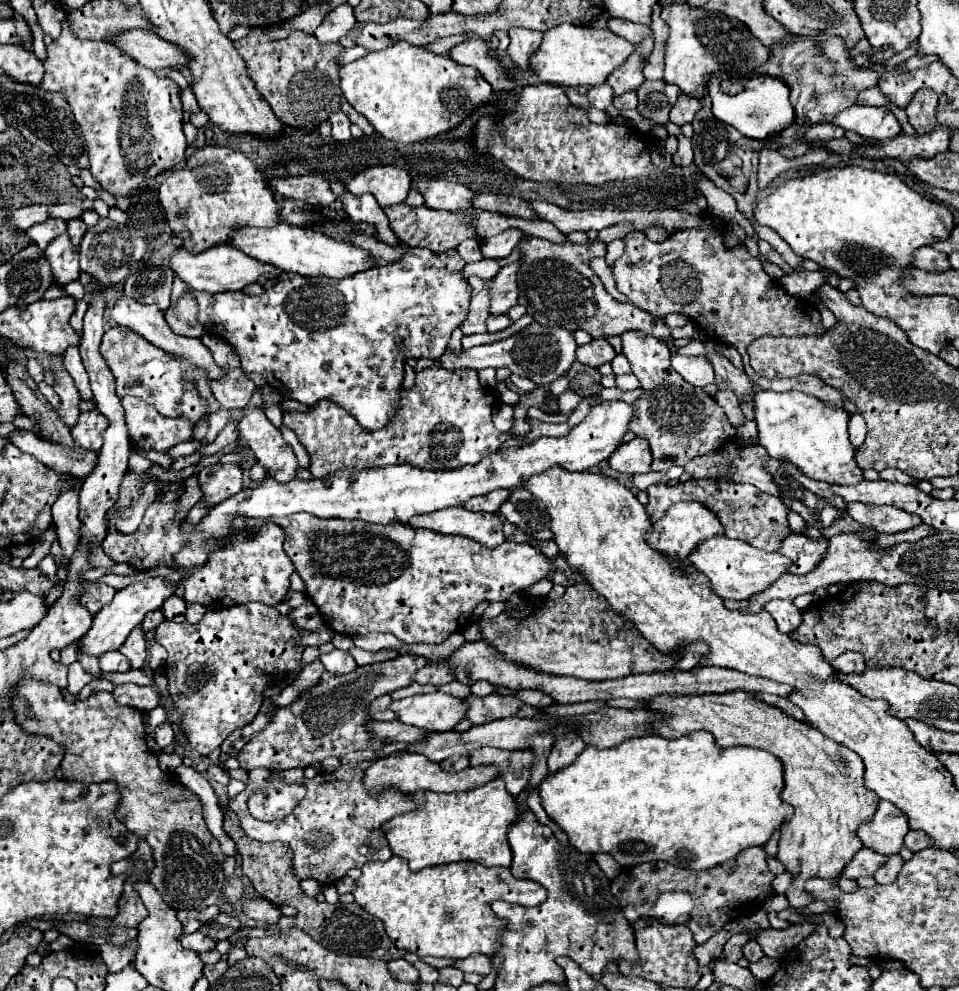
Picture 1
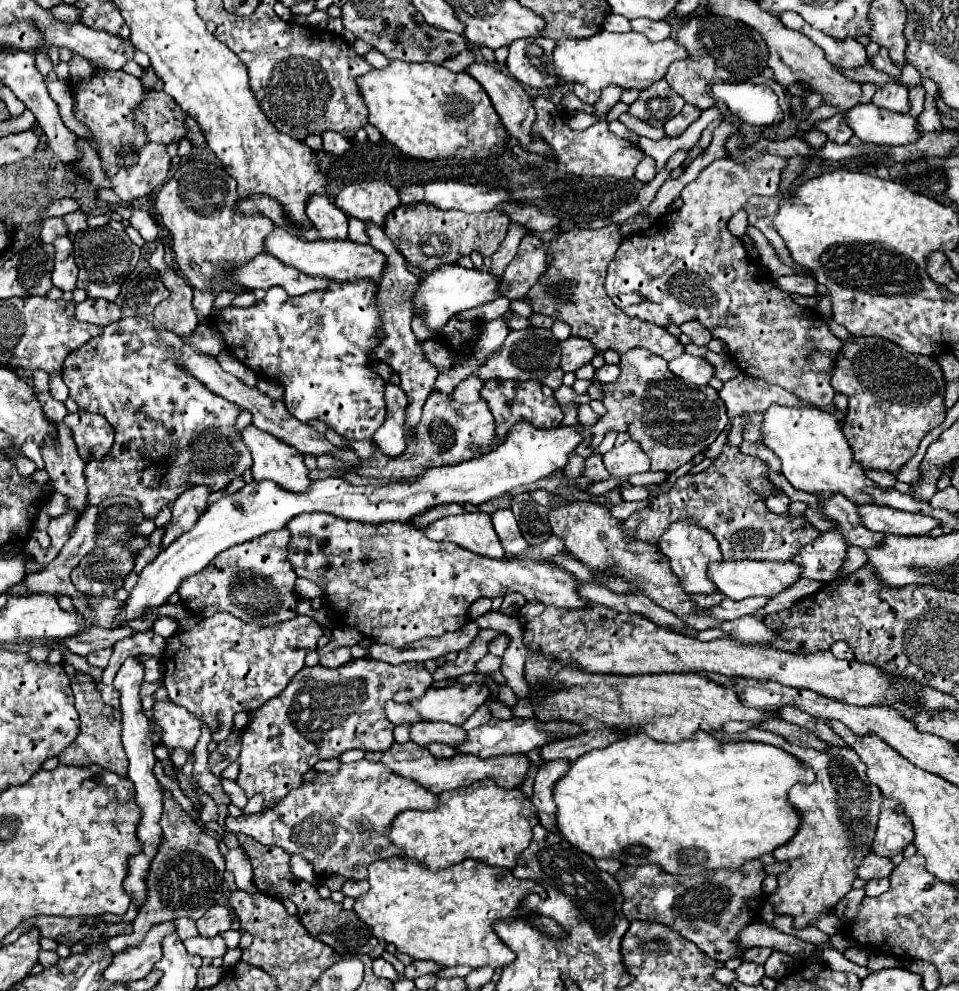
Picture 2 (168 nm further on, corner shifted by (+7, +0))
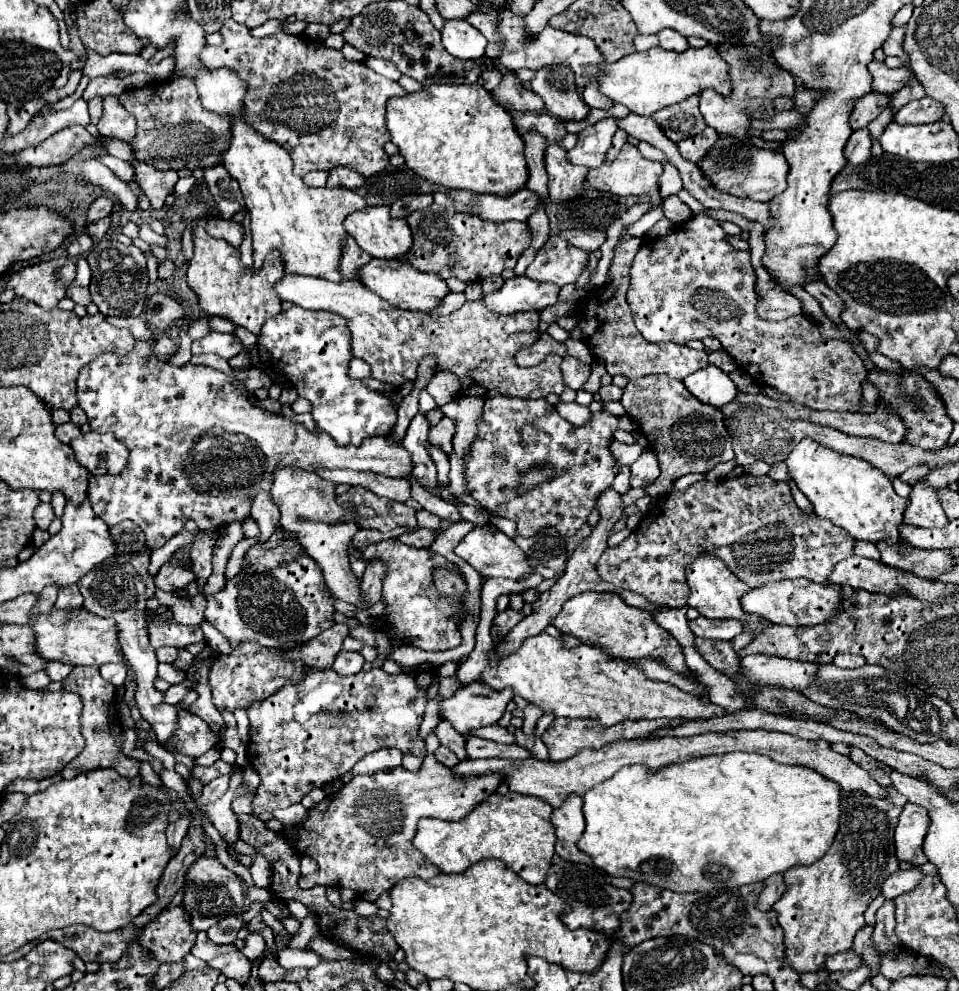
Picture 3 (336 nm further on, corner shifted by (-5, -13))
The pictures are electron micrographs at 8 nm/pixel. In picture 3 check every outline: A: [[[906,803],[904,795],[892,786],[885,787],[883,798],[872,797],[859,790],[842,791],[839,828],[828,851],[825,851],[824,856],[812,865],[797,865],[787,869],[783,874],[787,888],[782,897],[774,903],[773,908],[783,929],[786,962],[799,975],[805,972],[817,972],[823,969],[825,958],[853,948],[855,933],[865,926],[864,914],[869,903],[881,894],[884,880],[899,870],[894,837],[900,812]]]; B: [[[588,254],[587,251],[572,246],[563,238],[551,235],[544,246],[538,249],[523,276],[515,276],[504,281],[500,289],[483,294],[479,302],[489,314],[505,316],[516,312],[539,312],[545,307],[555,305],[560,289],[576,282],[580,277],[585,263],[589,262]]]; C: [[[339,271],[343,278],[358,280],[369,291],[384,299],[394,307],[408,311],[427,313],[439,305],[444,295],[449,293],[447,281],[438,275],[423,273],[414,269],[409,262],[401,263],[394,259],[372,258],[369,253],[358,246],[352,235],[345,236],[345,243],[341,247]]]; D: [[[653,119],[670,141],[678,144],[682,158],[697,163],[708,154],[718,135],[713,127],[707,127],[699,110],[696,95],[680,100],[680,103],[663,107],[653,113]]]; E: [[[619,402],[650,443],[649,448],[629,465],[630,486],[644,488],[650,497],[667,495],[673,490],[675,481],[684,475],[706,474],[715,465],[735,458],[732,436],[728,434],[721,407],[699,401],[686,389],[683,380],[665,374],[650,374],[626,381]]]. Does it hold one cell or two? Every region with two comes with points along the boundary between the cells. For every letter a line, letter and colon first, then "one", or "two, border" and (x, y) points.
A: one
B: two, border (523, 276), (525, 275), (531, 280), (538, 282), (552, 283), (560, 288)
C: two, border (372, 258), (356, 270), (357, 279)
D: two, border (706, 127), (696, 134), (680, 140), (678, 143)
E: two, border (648, 449), (656, 457), (660, 474), (644, 488)

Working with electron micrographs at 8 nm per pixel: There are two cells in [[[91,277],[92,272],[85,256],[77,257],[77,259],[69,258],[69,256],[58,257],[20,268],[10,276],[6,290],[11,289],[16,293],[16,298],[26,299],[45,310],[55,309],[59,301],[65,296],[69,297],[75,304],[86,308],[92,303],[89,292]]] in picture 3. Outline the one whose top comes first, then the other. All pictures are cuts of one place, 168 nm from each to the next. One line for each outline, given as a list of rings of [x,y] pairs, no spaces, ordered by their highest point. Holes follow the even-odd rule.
[[[65,256],[20,268],[10,276],[6,290],[11,289],[16,298],[26,299],[41,309],[55,309],[75,279],[75,262]]]
[[[85,256],[77,257],[75,264],[75,279],[68,286],[66,296],[74,301],[75,304],[82,305],[86,308],[87,305],[92,303],[91,293],[89,292],[92,272]]]

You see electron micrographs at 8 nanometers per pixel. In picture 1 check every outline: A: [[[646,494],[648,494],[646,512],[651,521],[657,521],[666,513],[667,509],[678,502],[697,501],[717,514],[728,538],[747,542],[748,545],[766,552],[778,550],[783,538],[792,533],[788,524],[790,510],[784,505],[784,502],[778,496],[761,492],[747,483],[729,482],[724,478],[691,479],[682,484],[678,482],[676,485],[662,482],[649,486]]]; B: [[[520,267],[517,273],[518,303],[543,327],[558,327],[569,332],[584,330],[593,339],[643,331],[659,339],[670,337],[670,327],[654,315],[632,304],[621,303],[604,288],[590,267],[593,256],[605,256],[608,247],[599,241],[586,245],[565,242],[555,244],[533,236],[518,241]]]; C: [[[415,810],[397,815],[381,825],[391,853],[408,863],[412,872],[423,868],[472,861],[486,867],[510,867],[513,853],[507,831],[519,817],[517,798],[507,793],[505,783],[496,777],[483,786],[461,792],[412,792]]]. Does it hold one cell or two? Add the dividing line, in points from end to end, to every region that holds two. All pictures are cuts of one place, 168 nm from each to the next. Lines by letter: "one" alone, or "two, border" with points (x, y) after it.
A: one
B: one
C: one

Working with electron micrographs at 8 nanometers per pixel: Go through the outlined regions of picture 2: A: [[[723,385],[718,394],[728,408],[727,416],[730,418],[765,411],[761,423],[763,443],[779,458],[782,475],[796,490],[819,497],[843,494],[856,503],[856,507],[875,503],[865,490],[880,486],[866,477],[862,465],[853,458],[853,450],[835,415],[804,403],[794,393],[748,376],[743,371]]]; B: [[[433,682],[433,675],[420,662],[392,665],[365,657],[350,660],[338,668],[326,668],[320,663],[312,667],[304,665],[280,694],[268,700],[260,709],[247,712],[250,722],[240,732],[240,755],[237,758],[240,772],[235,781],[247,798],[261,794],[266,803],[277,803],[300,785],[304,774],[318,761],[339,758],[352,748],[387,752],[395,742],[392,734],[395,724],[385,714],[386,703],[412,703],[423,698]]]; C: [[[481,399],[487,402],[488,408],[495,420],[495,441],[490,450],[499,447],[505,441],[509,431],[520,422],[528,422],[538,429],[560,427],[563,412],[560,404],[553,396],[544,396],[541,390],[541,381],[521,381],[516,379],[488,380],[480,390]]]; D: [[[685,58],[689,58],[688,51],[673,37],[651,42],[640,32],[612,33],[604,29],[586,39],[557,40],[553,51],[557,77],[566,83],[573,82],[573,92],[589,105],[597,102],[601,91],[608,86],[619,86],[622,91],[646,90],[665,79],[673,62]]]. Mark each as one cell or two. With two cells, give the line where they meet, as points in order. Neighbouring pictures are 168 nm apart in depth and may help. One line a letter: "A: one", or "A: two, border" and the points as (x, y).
A: two, border (811, 406), (801, 407), (773, 403), (765, 411)
B: one
C: one
D: two, border (574, 83), (579, 82), (589, 89), (600, 91)

